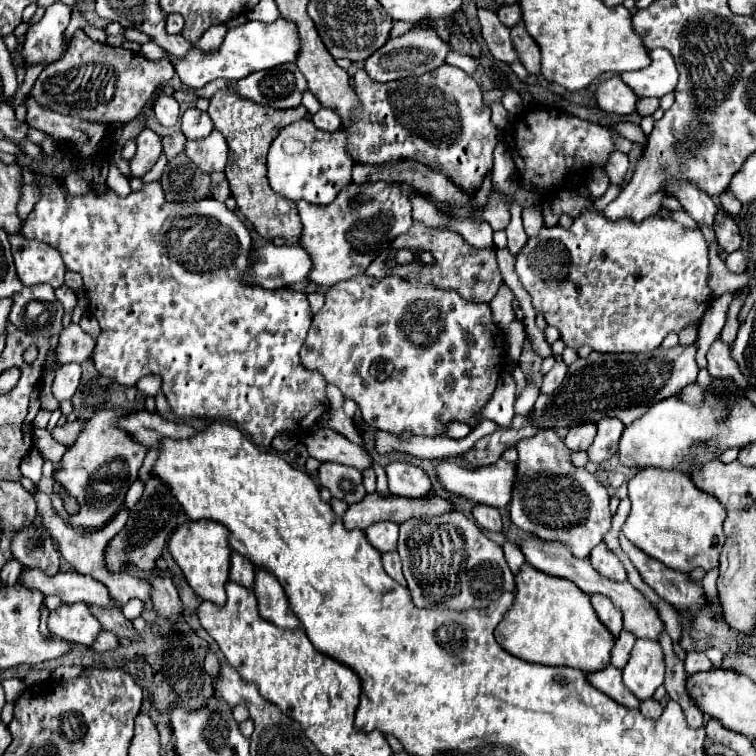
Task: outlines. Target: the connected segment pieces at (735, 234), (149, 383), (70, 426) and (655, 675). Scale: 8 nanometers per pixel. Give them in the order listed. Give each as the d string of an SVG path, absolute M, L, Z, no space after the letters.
M718 211L718 215L716 215L716 239L718 239L718 245L720 245L726 253L738 251L740 245L742 245L742 235L740 235L738 225L736 225L734 219L732 219L728 213L724 213L724 211Z
M146 375L136 383L136 387L146 395L156 395L158 391L162 391L162 379L158 375Z
M82 421L66 423L64 427L54 427L52 429L52 439L58 441L58 443L62 443L62 445L66 445L66 447L70 447L76 441L80 429L82 429Z
M636 641L632 655L622 669L624 687L638 699L652 699L664 681L664 655L656 641Z

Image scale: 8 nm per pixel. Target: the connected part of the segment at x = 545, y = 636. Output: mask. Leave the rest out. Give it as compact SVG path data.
M524 565L516 575L514 605L496 627L496 641L510 655L528 663L564 665L582 673L594 673L610 665L616 637L600 623L590 605L590 597L580 587L568 579L544 575Z

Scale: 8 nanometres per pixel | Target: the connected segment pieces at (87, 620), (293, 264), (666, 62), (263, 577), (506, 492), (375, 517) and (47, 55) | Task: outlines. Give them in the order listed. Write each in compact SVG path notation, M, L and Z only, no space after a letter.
M80 601L72 605L64 603L56 611L52 611L48 617L48 629L52 635L60 639L82 643L82 645L92 645L96 635L102 631L102 625L92 615L90 605Z
M268 243L252 251L252 269L246 281L264 289L280 289L294 283L308 283L310 271L310 255L300 245L276 247Z
M652 49L650 57L652 57L652 63L646 69L624 73L622 79L640 97L662 97L674 91L678 83L674 57L666 49Z
M258 569L254 593L258 597L258 611L260 611L262 619L270 621L272 625L276 625L280 629L300 627L300 621L294 615L294 611L290 609L286 593L284 593L282 585L276 581L276 577Z
M498 459L496 463L484 465L480 469L460 467L454 463L440 463L436 467L436 473L438 473L438 481L454 495L462 495L462 497L474 499L476 503L484 503L484 505L502 509L512 499L512 489L514 489L514 479L516 479L516 463L508 463L504 459Z
M370 493L362 501L348 507L344 515L346 529L366 529L378 521L402 523L410 517L434 517L456 511L450 499L430 493L428 497L400 497L400 495L380 495Z
M54 3L46 9L44 17L30 27L22 47L26 63L52 63L64 53L62 33L70 23L70 7L64 3Z

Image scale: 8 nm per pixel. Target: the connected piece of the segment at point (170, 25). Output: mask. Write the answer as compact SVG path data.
M170 13L166 17L166 33L168 35L176 35L182 31L182 25L184 25L184 19L180 13Z

